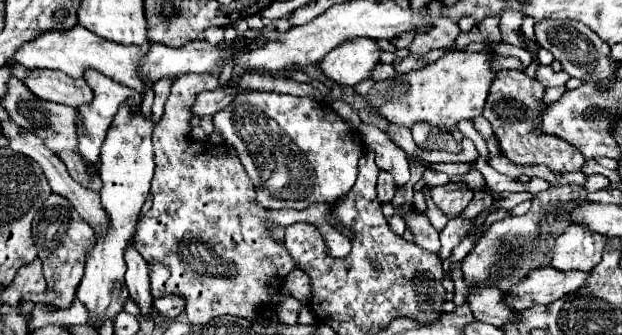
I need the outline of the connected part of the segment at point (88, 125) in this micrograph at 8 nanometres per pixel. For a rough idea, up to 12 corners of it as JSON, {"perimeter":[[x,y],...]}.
{"perimeter":[[85,72],[95,92],[77,108],[79,154],[93,170],[119,104],[139,92],[99,72]]}

